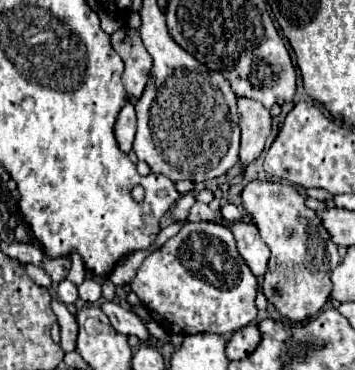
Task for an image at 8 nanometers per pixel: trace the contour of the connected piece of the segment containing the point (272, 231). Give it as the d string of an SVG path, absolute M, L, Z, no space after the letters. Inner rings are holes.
M253 179L241 191L243 209L271 249L263 293L275 309L291 321L303 321L321 311L331 295L331 271L339 265L337 245L323 227L317 211L305 205L307 195L289 183Z

